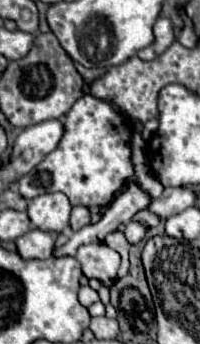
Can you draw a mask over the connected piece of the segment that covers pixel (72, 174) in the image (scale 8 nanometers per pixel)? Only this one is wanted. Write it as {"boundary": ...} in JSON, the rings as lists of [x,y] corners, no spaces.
{"boundary":[[[86,93],[80,97],[70,113],[64,117],[64,135],[58,143],[58,147],[44,157],[40,165],[36,165],[26,177],[20,179],[20,193],[22,197],[38,197],[42,193],[64,193],[70,199],[70,205],[86,205],[86,207],[106,207],[114,201],[116,193],[126,187],[126,183],[134,181],[138,185],[138,179],[134,175],[134,163],[132,163],[132,127],[128,125],[128,119],[118,113],[110,101],[98,101],[98,97]]]}

